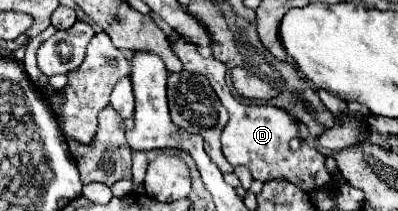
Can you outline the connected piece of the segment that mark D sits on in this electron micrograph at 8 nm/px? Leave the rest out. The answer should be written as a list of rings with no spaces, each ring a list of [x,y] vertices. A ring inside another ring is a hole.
[[[178,38],[170,46],[172,46],[172,52],[182,60],[184,70],[188,70],[192,74],[206,76],[210,86],[214,88],[216,96],[220,98],[220,102],[228,108],[230,122],[226,124],[226,128],[222,132],[222,152],[234,168],[236,166],[248,166],[250,172],[252,172],[252,178],[260,180],[260,182],[268,182],[268,180],[274,180],[274,178],[288,178],[292,184],[296,184],[304,192],[314,192],[314,190],[320,190],[320,188],[336,192],[334,190],[336,182],[324,166],[326,156],[318,148],[306,144],[304,140],[300,140],[298,150],[290,148],[290,140],[300,138],[300,132],[298,132],[298,122],[292,116],[288,116],[286,110],[276,108],[276,106],[264,106],[264,104],[258,106],[258,104],[238,102],[226,86],[226,80],[224,80],[226,66],[220,64],[220,60],[200,56],[196,46],[186,42],[184,38]]]

